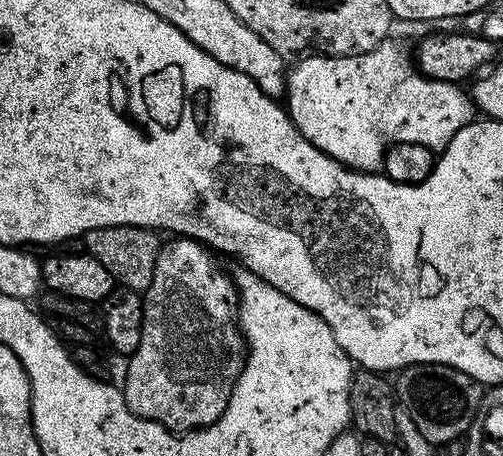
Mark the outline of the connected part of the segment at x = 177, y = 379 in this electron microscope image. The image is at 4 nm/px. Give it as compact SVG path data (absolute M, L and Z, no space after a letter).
M170 238L158 249L152 282L142 296L142 333L140 346L128 357L126 385L120 391L128 410L145 420L163 424L168 431L185 434L208 428L224 414L228 398L246 364L246 342L238 326L238 289L229 275L218 269L211 249L189 238Z

